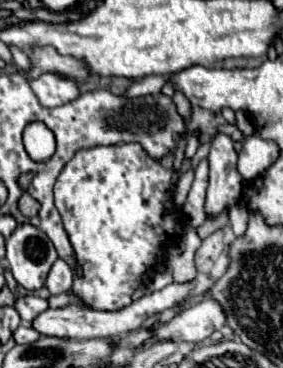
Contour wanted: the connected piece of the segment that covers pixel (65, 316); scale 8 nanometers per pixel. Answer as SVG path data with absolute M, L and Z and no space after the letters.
M189 280L189 282L171 282L169 286L165 286L163 290L151 292L141 296L139 300L131 302L127 308L109 312L109 310L93 310L85 304L73 304L67 308L59 308L59 310L45 310L43 314L39 314L33 320L33 328L45 336L57 336L57 338L71 338L71 340L83 340L83 338L119 338L119 336L127 336L127 332L133 332L135 328L141 328L141 324L153 316L153 314L161 314L167 308L177 306L179 302L183 302L189 292L197 286L197 280Z

